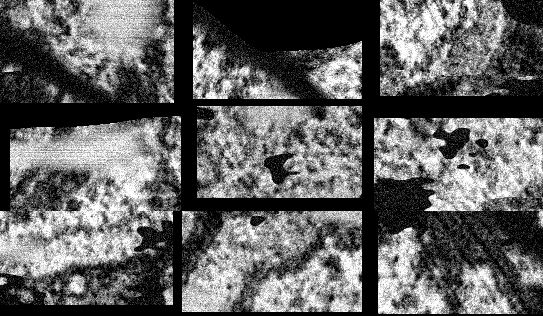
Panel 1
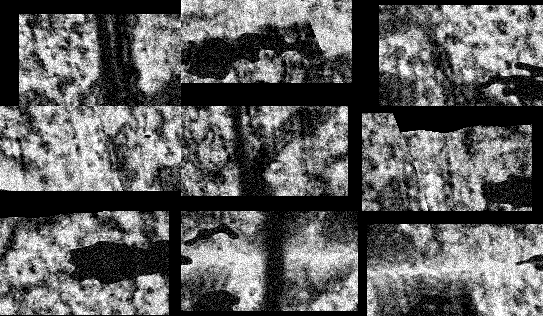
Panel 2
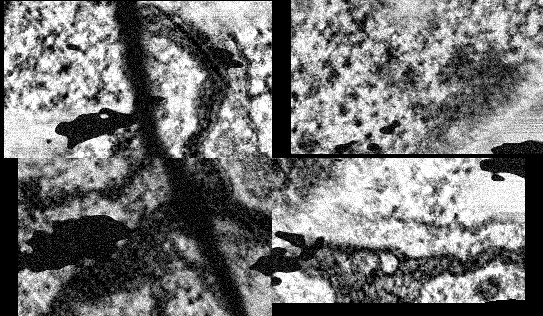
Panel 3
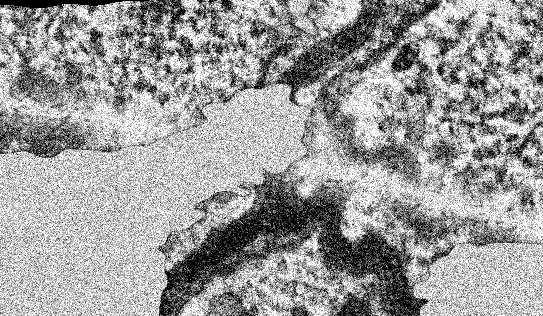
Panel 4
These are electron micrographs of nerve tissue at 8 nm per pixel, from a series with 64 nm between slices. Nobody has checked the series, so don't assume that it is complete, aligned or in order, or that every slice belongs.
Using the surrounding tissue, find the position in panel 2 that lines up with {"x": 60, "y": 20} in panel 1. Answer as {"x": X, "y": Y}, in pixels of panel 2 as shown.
{"x": 62, "y": 302}

